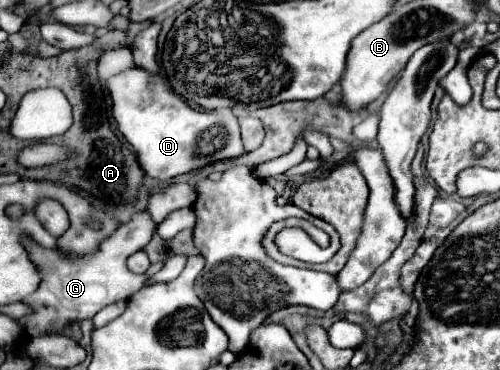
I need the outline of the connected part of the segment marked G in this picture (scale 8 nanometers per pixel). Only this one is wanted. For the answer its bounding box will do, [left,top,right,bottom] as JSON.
[18,211,158,329]

